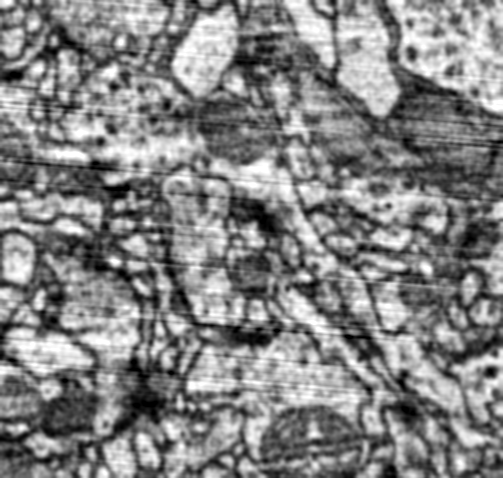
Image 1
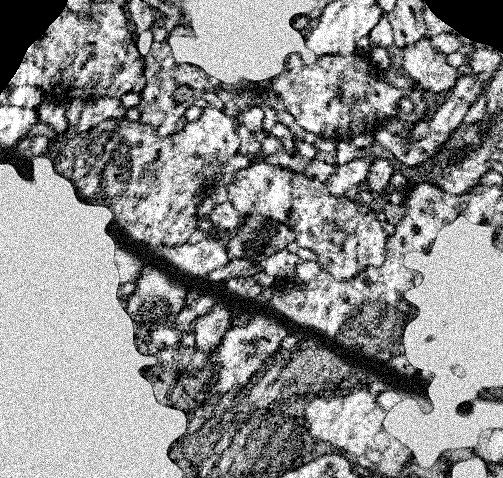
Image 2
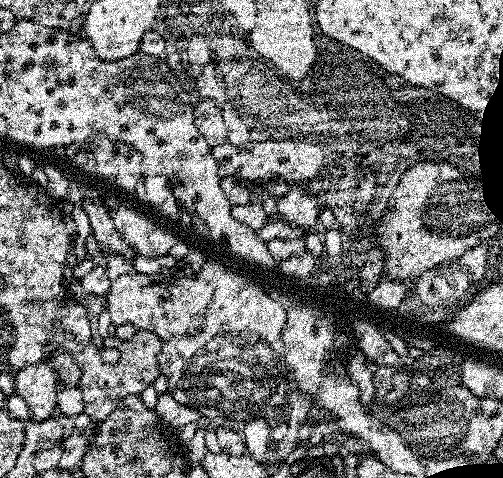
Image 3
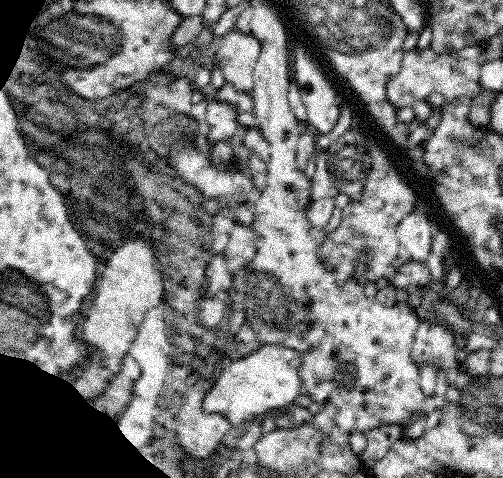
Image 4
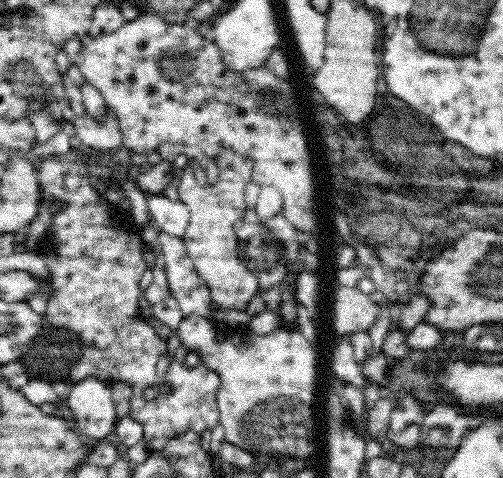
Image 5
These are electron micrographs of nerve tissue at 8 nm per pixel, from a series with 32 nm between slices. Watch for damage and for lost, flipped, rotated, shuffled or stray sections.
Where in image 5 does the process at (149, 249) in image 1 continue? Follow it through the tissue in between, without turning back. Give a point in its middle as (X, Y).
(173, 218)

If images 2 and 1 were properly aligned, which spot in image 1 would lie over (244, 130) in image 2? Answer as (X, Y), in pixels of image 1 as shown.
(185, 355)

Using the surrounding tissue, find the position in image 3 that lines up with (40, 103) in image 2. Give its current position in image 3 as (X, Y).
(198, 464)

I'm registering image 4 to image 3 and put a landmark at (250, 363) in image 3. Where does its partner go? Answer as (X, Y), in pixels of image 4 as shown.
(326, 14)

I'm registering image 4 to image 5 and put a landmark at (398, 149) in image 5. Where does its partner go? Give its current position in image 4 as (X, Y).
(113, 200)

